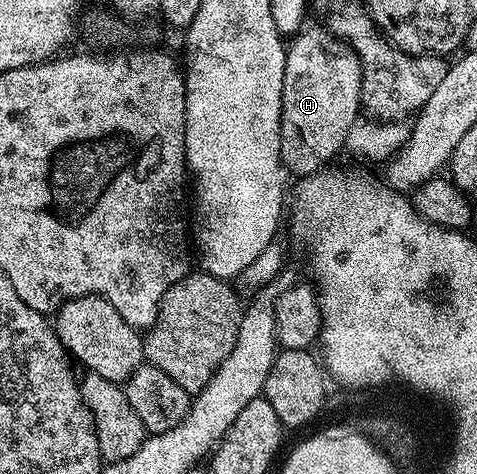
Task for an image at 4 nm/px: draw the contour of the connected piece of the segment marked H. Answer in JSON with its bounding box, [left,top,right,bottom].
[281,27,363,178]

